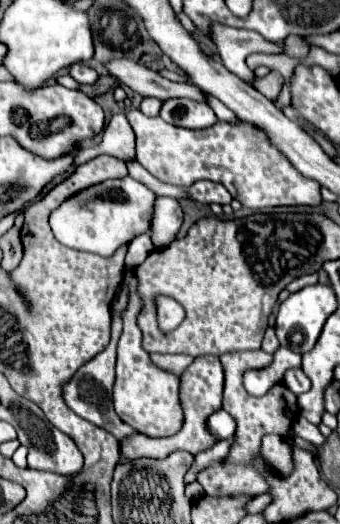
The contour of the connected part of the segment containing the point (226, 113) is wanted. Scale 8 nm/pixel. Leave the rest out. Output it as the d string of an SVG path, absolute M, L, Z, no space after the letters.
M204 94L206 96L206 100L208 100L208 106L214 110L214 114L218 116L218 120L224 120L224 122L232 122L234 120L234 114L218 100L218 98L214 98L214 96L210 96L210 94Z

